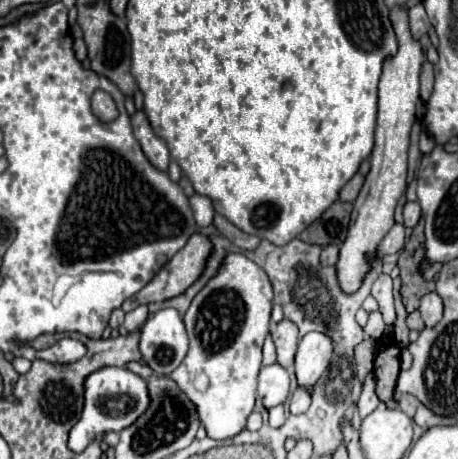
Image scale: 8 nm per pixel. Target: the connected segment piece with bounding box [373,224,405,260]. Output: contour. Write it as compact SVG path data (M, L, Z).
M395 224L387 236L381 240L381 244L377 246L375 250L375 256L373 260L381 260L383 256L387 254L397 254L403 250L403 244L405 244L405 226L403 224Z

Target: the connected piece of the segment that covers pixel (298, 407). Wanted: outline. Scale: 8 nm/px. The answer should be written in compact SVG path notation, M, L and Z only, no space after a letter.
M301 386L291 394L291 398L287 402L291 414L305 412L309 408L309 404L311 404L311 392L309 392L309 388L301 388Z

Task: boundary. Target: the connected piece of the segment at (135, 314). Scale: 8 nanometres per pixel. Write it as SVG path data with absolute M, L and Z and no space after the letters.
M143 304L143 306L137 306L135 310L131 310L131 312L127 312L125 314L125 328L127 330L137 330L137 328L141 328L143 324L145 324L145 318L147 316L147 306Z

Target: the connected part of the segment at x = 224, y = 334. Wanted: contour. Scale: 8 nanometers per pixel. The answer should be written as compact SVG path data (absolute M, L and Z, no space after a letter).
M229 252L221 262L219 272L193 298L189 310L183 316L191 344L181 366L169 376L197 406L201 424L207 428L207 436L215 440L225 440L239 434L245 428L247 416L253 412L257 374L261 370L261 346L269 334L271 302L273 302L273 290L269 284L269 276L265 276L265 270L259 268L253 260L245 258L243 254Z

